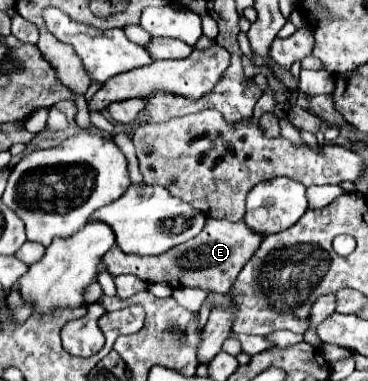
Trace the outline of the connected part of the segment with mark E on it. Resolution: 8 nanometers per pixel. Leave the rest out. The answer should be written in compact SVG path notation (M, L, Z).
M208 218L206 228L196 238L192 238L184 244L178 244L164 254L130 256L130 254L122 252L118 246L112 246L104 254L102 260L106 262L108 272L112 276L134 274L148 284L166 282L172 288L190 286L190 288L200 288L200 290L206 290L206 292L226 294L232 288L238 272L244 268L244 264L250 260L250 256L254 256L254 252L260 248L262 240L264 240L264 236L258 236L258 232L250 232L250 228L246 228L246 222L230 222L230 220Z

